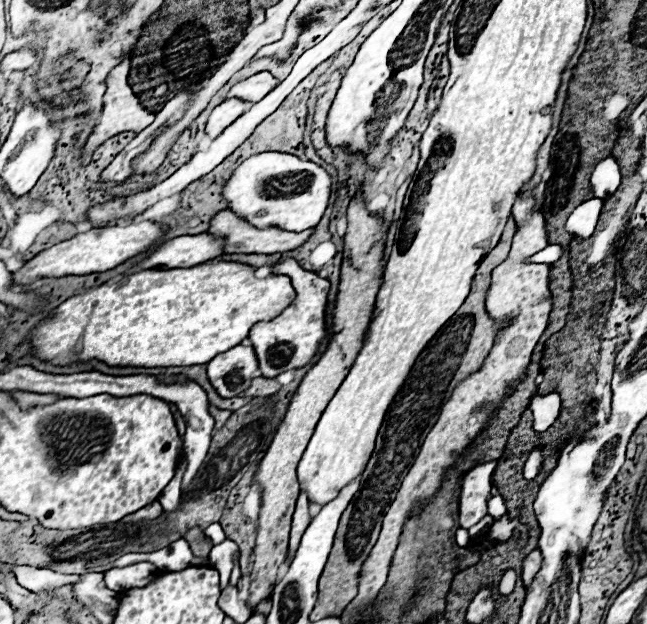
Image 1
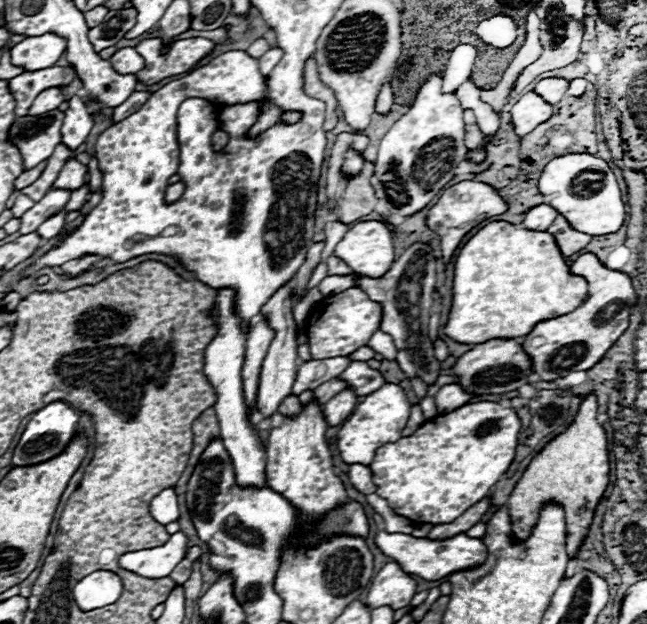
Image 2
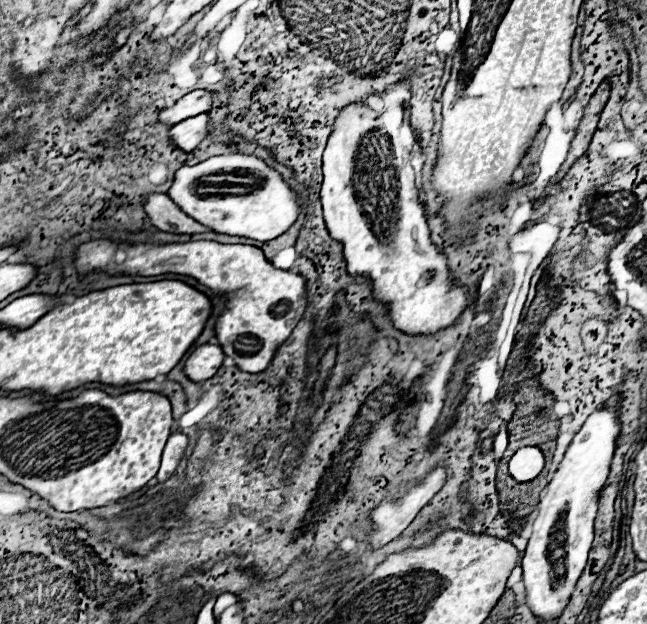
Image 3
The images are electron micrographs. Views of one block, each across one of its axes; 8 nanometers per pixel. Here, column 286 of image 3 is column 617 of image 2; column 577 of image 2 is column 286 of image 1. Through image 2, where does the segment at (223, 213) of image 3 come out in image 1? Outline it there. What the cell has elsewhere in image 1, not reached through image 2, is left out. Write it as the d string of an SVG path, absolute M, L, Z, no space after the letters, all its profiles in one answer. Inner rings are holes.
M262 152L256 156L250 156L246 162L242 162L232 178L226 182L222 195L226 196L226 200L230 202L230 210L234 210L236 214L242 214L242 218L250 218L250 222L254 222L254 226L282 226L282 230L308 230L314 228L326 208L328 208L328 200L330 200L330 186L332 186L332 176L318 164L304 160L304 166L300 162L298 166L298 158L292 154L284 154L284 152ZM300 172L300 180L304 176L304 192L270 192L270 182L272 180L280 180L282 178L290 178L290 176L298 176Z

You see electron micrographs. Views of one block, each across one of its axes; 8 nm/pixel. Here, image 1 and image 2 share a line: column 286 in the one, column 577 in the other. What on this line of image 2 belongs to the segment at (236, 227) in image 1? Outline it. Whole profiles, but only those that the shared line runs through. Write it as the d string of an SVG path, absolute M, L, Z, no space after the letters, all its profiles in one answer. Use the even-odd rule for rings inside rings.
M560 214L554 218L554 222L548 226L546 232L550 232L554 236L554 240L556 240L564 258L572 256L574 252L580 252L592 240L592 236L574 230Z

